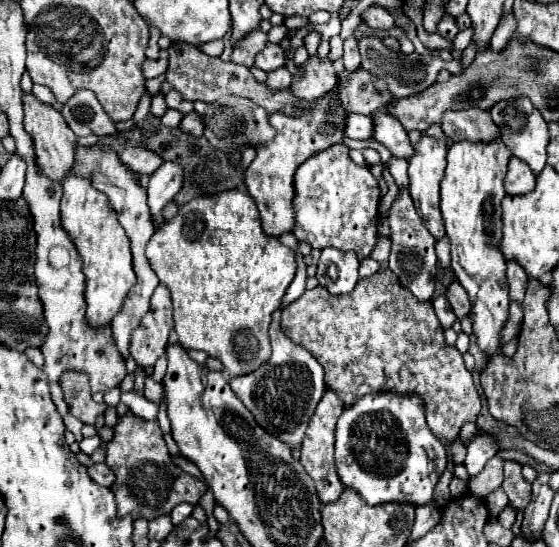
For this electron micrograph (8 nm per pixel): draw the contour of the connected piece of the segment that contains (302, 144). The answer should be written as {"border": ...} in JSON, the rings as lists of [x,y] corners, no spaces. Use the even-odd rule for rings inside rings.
{"border":[[[327,95],[315,99],[313,109],[307,109],[307,113],[287,117],[287,113],[271,113],[269,123],[277,129],[277,137],[265,145],[257,147],[257,157],[245,171],[245,185],[249,195],[255,199],[263,231],[267,235],[281,235],[285,231],[291,231],[295,225],[295,211],[293,211],[293,173],[295,169],[313,157],[315,153],[345,141],[343,133],[343,121],[347,119],[347,111],[339,109],[339,101],[331,105],[327,101]]]}

